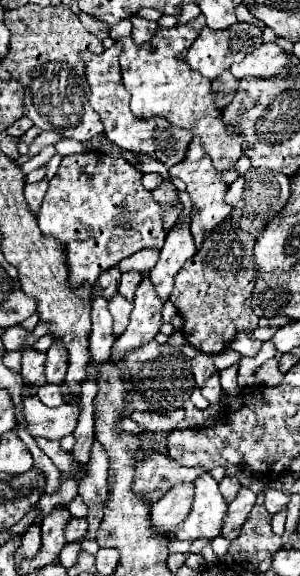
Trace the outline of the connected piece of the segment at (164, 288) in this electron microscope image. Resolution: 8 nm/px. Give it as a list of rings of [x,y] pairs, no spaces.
[[[186,215],[168,235],[164,241],[164,247],[160,251],[160,259],[156,267],[150,271],[150,279],[156,287],[156,293],[162,299],[168,299],[174,275],[184,267],[184,261],[190,259],[196,253],[196,243],[190,233],[190,215]]]

